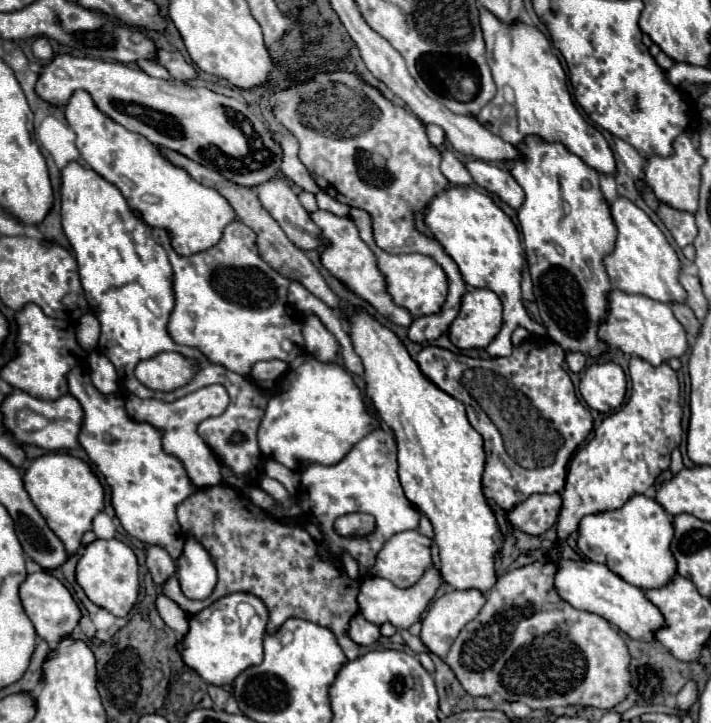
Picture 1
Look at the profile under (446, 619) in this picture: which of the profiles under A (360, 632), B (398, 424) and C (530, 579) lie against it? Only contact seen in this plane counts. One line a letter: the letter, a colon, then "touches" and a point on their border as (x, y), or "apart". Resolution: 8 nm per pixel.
A: apart
B: touches (468, 588)
C: touches (466, 624)

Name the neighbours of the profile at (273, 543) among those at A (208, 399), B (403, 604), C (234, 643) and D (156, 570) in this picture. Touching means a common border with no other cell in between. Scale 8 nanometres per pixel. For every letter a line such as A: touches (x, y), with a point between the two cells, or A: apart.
A: touches (209, 485)
B: touches (357, 596)
C: touches (241, 592)
D: touches (166, 580)

